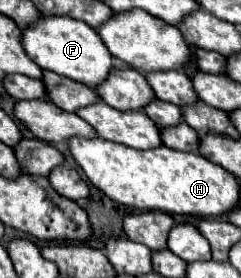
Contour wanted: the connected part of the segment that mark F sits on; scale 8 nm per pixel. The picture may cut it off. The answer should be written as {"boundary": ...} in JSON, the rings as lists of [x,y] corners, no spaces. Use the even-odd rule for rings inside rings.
{"boundary":[[[41,16],[31,26],[21,30],[21,44],[27,56],[55,74],[67,76],[85,86],[101,84],[111,70],[111,54],[105,50],[99,34],[81,20],[69,16]]]}

